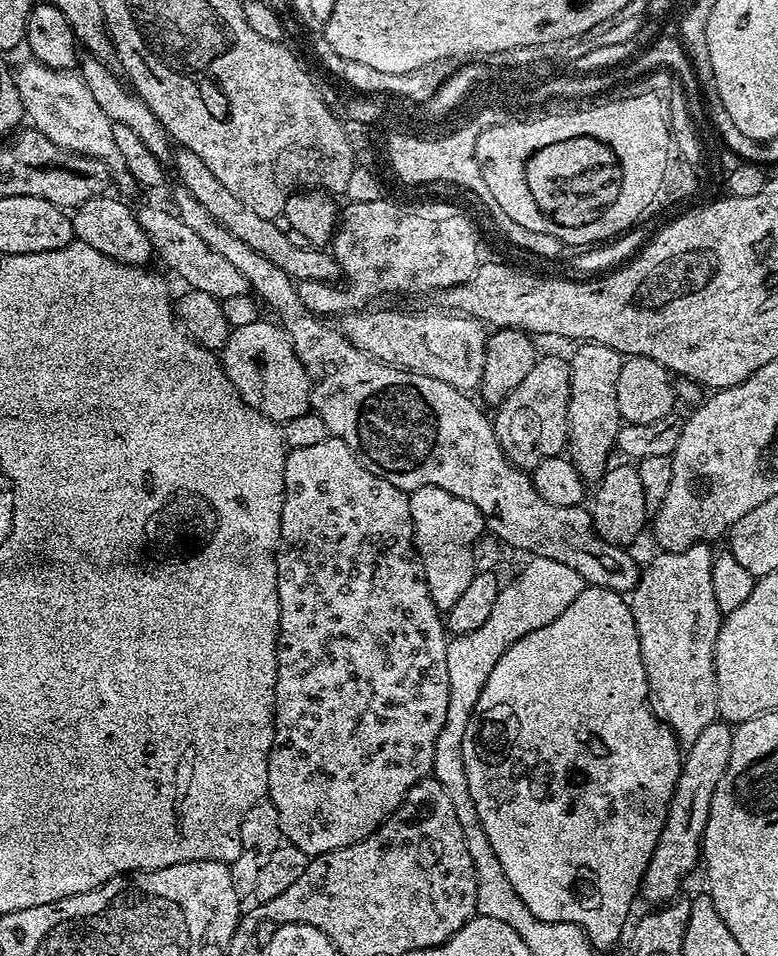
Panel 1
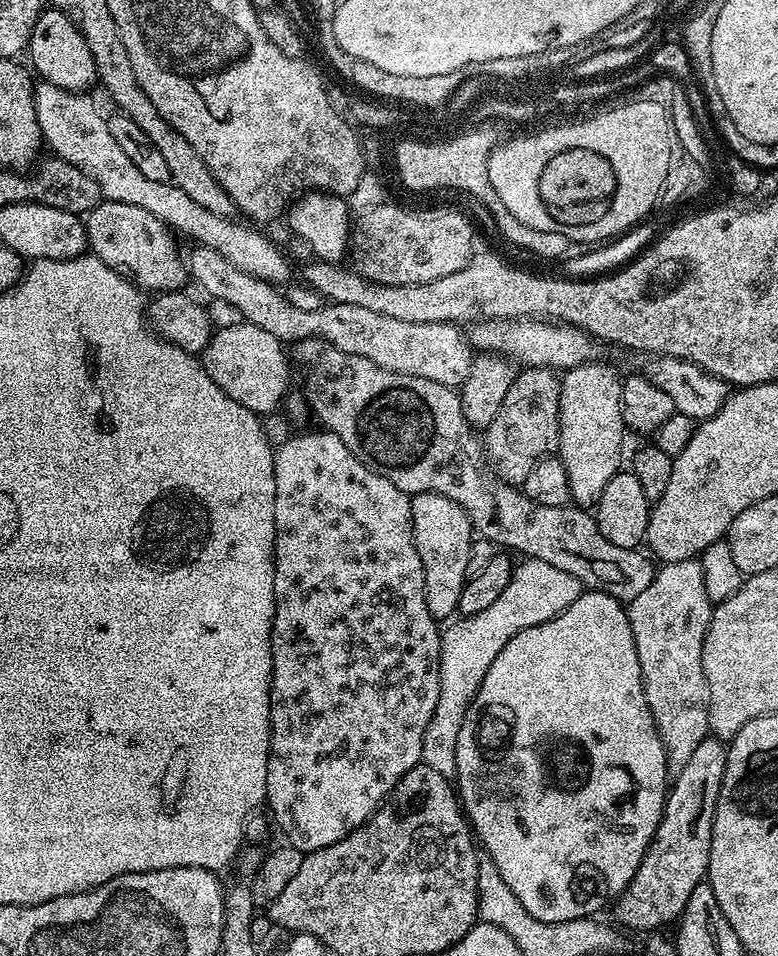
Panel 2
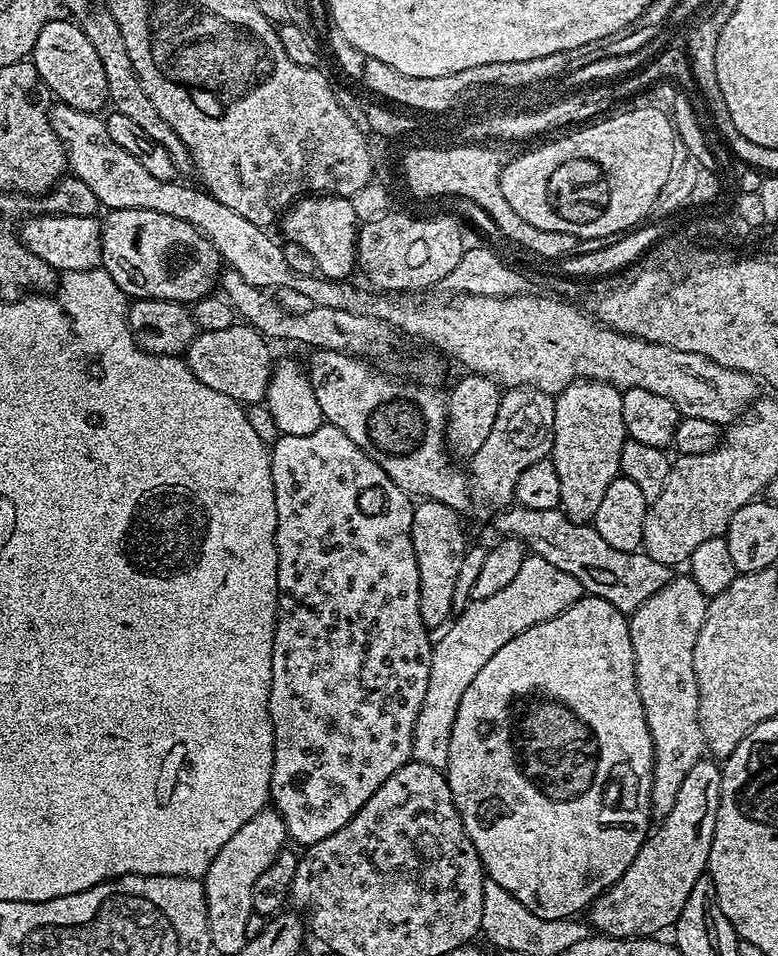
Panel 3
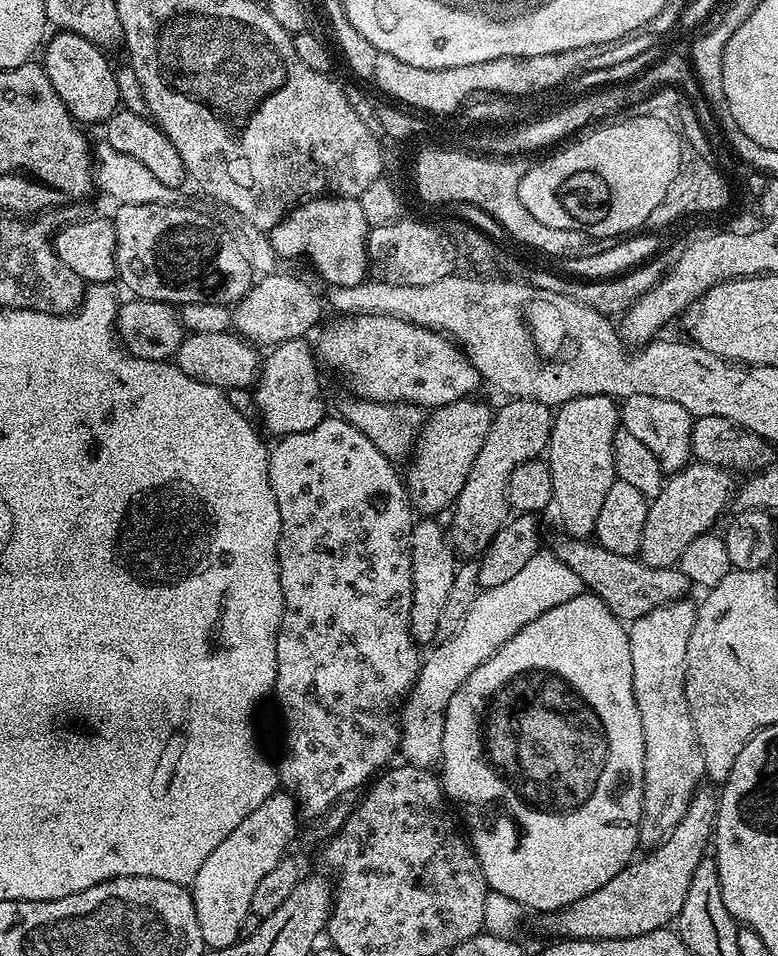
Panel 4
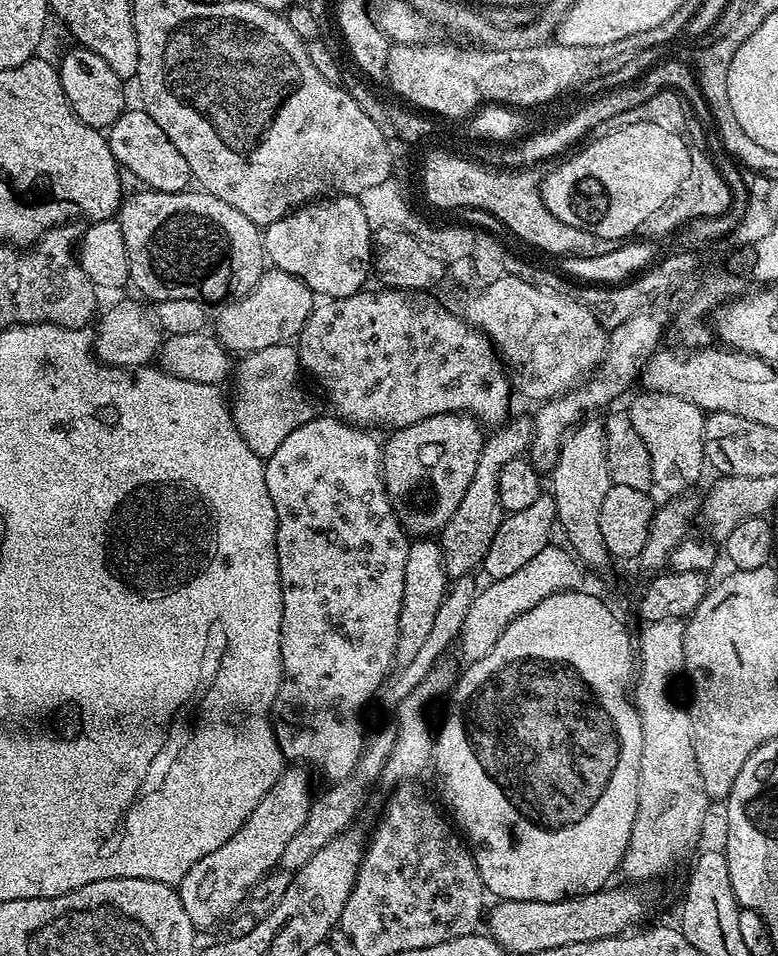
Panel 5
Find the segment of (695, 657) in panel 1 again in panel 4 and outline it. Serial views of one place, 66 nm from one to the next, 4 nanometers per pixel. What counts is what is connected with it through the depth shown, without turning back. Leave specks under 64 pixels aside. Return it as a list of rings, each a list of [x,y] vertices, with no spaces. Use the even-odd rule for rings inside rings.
[[[685,598],[658,606],[654,610],[650,610],[650,614],[631,621],[630,627],[628,628],[630,662],[632,663],[632,689],[634,690],[634,698],[638,706],[638,714],[642,718],[642,742],[644,743],[644,809],[642,810],[642,818],[640,819],[640,838],[645,845],[648,843],[648,846],[661,844],[672,833],[674,826],[678,826],[678,822],[682,822],[682,818],[692,801],[692,796],[696,793],[696,789],[701,781],[705,779],[702,746],[698,742],[698,734],[694,730],[692,707],[688,701],[688,659],[686,658],[686,650],[690,646],[690,634],[694,630],[697,610],[697,605],[695,603],[691,604],[690,601],[691,599]]]

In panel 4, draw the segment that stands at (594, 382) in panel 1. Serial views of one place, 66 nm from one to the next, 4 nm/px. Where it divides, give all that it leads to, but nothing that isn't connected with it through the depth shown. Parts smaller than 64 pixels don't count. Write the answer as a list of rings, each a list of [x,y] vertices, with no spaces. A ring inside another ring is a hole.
[[[575,396],[573,400],[559,405],[552,417],[552,433],[548,439],[546,459],[550,478],[554,478],[552,504],[560,515],[560,524],[573,540],[586,540],[595,533],[598,522],[598,510],[602,510],[602,501],[610,486],[617,480],[614,462],[614,438],[617,428],[621,427],[620,408],[610,396]]]

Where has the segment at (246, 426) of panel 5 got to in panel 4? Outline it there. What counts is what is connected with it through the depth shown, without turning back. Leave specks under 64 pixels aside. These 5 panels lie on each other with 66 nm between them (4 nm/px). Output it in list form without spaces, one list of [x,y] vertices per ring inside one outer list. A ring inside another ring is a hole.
[[[300,337],[275,345],[269,352],[266,360],[261,361],[254,385],[256,406],[265,428],[276,438],[312,430],[328,412],[320,396],[320,368],[311,343]]]

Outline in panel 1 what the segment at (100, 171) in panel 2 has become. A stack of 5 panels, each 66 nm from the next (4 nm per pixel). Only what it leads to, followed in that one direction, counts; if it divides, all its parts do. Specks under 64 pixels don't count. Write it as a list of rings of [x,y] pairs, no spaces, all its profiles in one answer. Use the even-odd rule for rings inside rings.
[[[31,58],[25,60],[25,64],[15,65],[14,75],[27,123],[36,131],[46,134],[46,138],[50,138],[50,142],[54,142],[54,146],[67,152],[77,152],[79,156],[89,156],[95,160],[101,160],[108,167],[115,183],[117,180],[120,184],[131,185],[133,183],[132,175],[126,170],[126,161],[122,158],[118,145],[114,142],[112,119],[103,112],[102,106],[98,106],[94,94],[90,94],[90,86],[86,86],[86,82],[75,71],[51,68]]]

